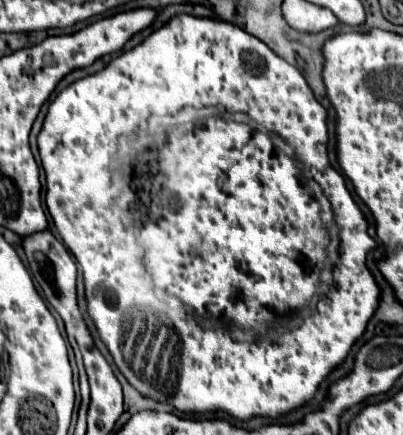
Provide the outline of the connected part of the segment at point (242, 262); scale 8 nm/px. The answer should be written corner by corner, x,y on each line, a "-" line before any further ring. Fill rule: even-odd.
172,17
132,51
118,55
102,71
74,81
50,103
38,135
40,159
48,183
46,205
62,243
82,267
88,311
102,341
122,375
144,397
168,401
182,413
226,411
238,419
258,415
280,417
312,399
320,381
344,361
376,311
380,291
364,263
366,253
376,243
366,233
368,223
348,193
342,175
330,167
326,143
326,111
314,99
300,71
238,25
206,17
-
236,111
248,113
266,131
276,131
294,147
296,157
293,155
292,160
277,150
276,157
268,137
254,137
248,125
226,125
228,121
220,117
214,117
212,139
200,147
204,125
193,132
194,127
209,113
211,116
-
298,161
304,166
303,177
316,181
324,189
334,209
334,221
340,229
338,261
334,267
336,285
314,309
301,313
300,327
282,335
271,334
266,342
238,341
228,331
232,323
244,329
264,327
268,317
272,321
274,315
284,315
284,311
300,311
318,293
320,267
326,257
324,247
330,243
330,233
320,219
320,205
314,193
300,183
-
128,167
127,172
130,168
132,171
126,181
127,176
120,174
-
218,317
226,321
222,323
-
150,327
158,329
156,337
-
158,361
164,367
172,367
172,371
160,371
158,375

